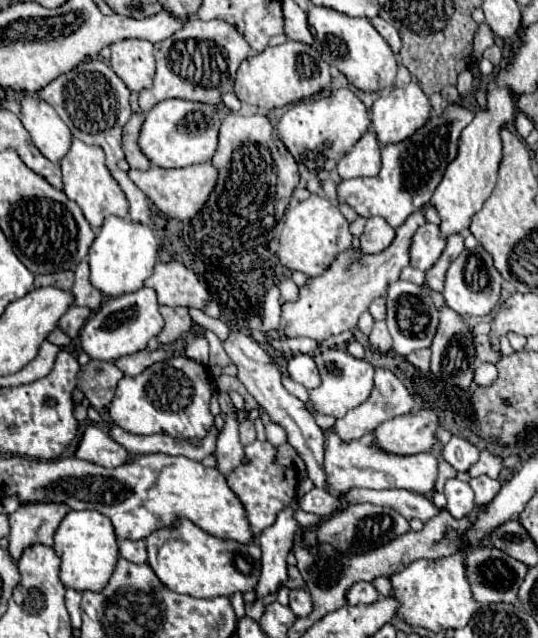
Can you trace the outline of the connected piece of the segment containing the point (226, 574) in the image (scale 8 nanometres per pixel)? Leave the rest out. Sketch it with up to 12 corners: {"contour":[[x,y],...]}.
{"contour":[[187,518],[145,538],[177,594],[253,590],[257,544],[221,540]]}

